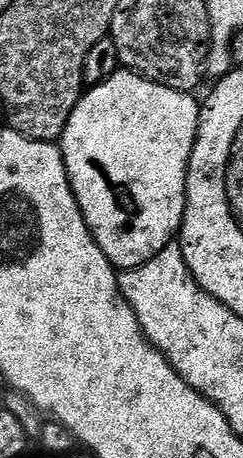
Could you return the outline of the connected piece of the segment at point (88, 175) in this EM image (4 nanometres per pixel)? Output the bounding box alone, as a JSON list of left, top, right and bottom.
[61,68,199,271]

